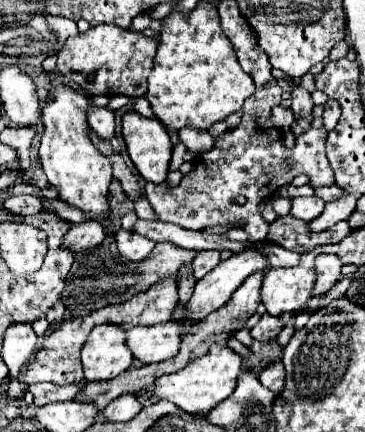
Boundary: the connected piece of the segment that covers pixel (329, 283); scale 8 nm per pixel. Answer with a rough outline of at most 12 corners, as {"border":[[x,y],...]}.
{"border":[[337,254],[315,258],[313,296],[325,294],[341,276]]}

